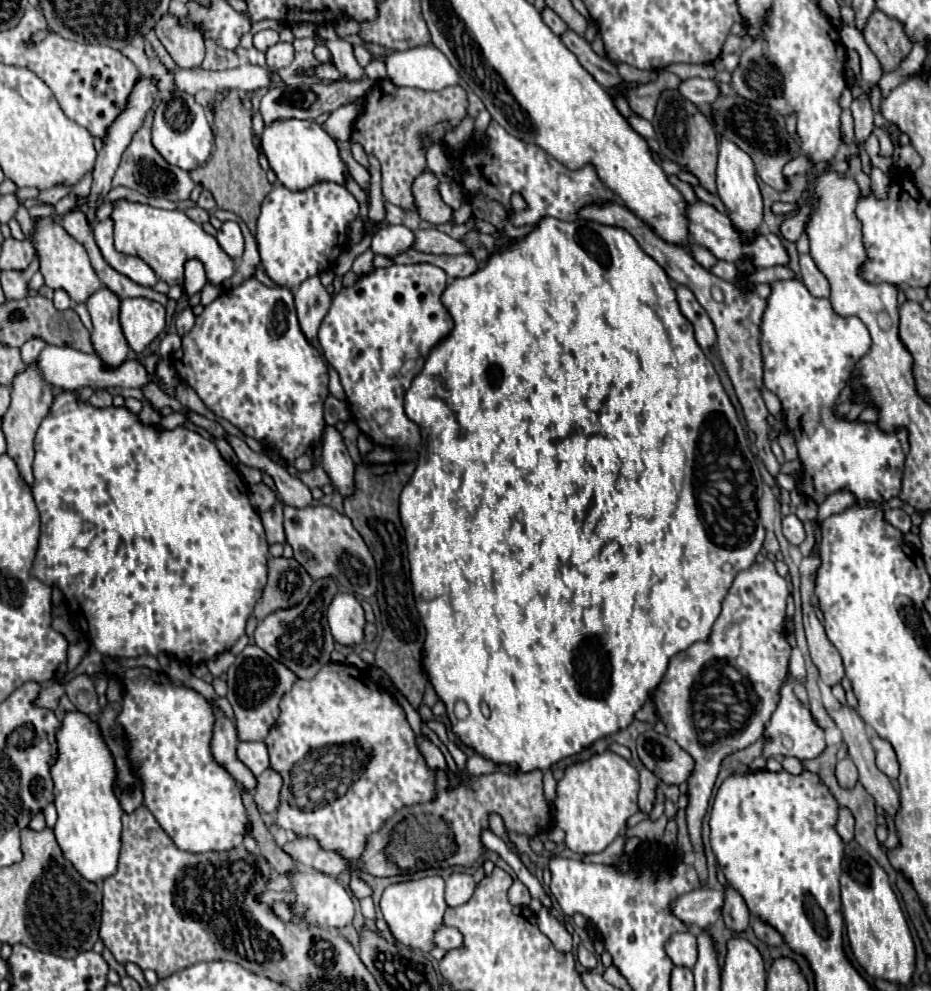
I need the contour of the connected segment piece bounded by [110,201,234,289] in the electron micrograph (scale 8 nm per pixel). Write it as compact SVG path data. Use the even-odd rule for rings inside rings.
M116 201L116 209L110 215L114 219L114 245L120 253L136 255L146 261L158 279L166 281L168 285L184 283L184 263L190 259L198 259L204 265L206 279L214 287L222 287L226 279L234 275L234 261L228 253L218 245L216 237L208 235L198 223L188 219L184 211L166 211L154 209L150 205Z

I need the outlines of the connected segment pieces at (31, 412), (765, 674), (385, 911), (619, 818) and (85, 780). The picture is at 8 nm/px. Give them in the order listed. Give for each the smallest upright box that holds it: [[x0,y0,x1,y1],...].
[[2,365,54,487],[652,561,790,881],[380,877,448,953],[554,751,638,853],[52,711,122,883]]

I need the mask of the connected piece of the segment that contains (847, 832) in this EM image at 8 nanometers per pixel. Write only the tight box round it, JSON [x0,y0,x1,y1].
[836,807,854,841]

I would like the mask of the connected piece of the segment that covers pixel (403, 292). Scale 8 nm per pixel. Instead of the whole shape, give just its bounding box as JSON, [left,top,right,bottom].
[318,263,454,447]

